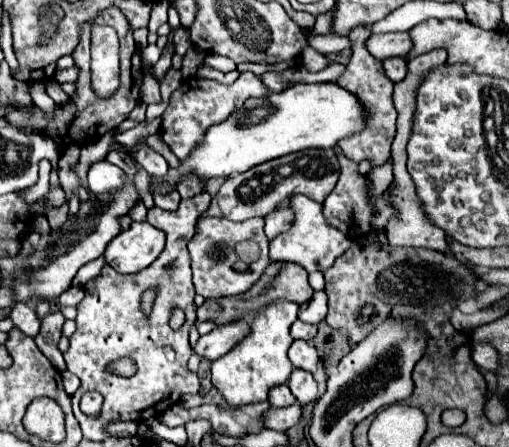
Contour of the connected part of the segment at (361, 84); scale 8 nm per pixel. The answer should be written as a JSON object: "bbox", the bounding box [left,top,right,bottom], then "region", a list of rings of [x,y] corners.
{"bbox":[338,26,396,166],"region":[[[360,26],[360,28],[352,28],[352,32],[348,32],[348,40],[350,40],[350,48],[352,48],[352,58],[346,66],[346,72],[338,78],[338,84],[346,90],[350,90],[352,94],[356,94],[368,114],[368,128],[362,130],[360,134],[354,134],[350,138],[344,138],[338,142],[338,146],[344,150],[344,154],[348,158],[352,158],[354,162],[362,162],[364,158],[370,158],[374,162],[374,166],[384,164],[390,156],[390,144],[394,140],[396,134],[396,110],[392,104],[392,90],[394,90],[394,82],[384,74],[384,66],[380,60],[376,60],[368,48],[366,48],[366,40],[372,36],[370,26]]]}

